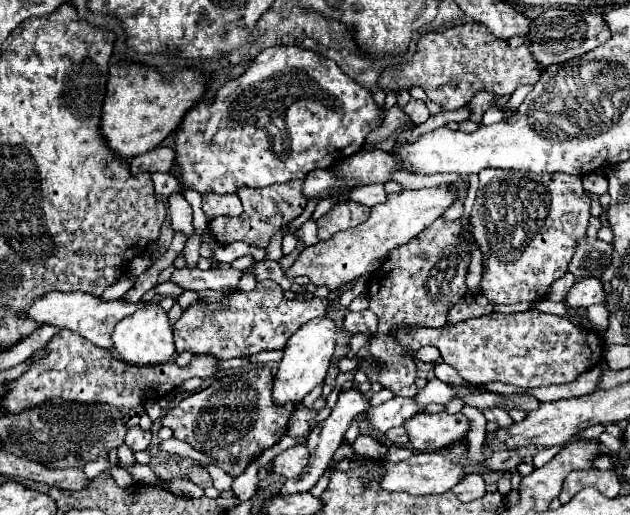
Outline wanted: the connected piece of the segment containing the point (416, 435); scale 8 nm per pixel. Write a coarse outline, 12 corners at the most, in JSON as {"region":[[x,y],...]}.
{"region":[[426,411],[404,423],[414,449],[434,451],[466,437],[462,413]]}

